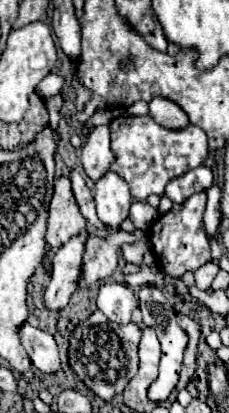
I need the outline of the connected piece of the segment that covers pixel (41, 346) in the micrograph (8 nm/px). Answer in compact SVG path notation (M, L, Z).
M24 323L20 329L20 339L36 369L40 369L42 373L58 373L62 369L60 353L50 333L40 331L30 323Z

